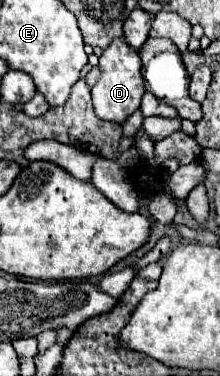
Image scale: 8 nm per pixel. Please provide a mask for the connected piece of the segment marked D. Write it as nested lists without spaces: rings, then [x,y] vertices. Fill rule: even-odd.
[[[119,38],[119,40],[113,40],[107,50],[103,50],[103,56],[99,58],[99,70],[101,74],[95,86],[91,88],[95,114],[101,120],[123,124],[139,108],[141,98],[145,94],[143,76],[141,76],[141,58],[123,38]]]

